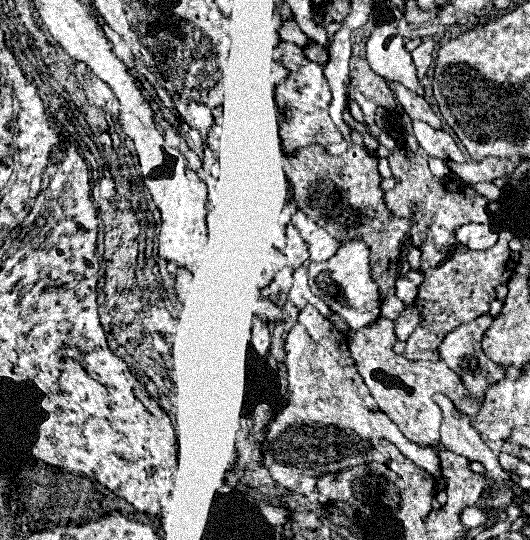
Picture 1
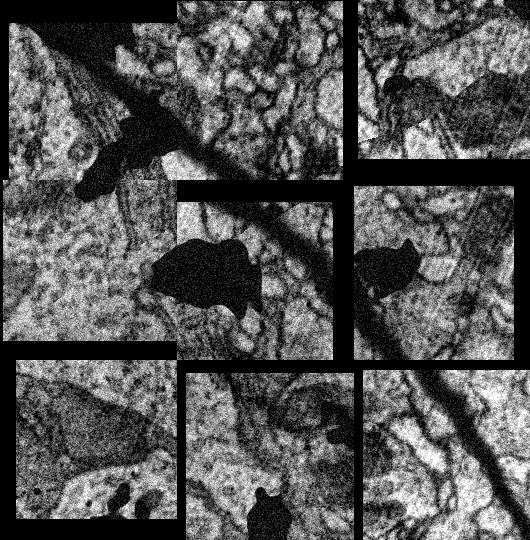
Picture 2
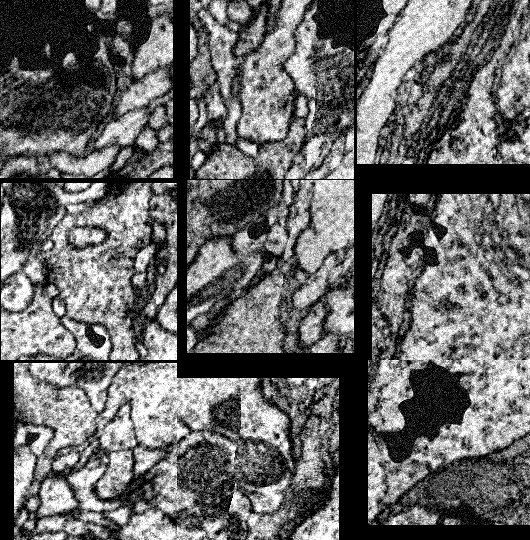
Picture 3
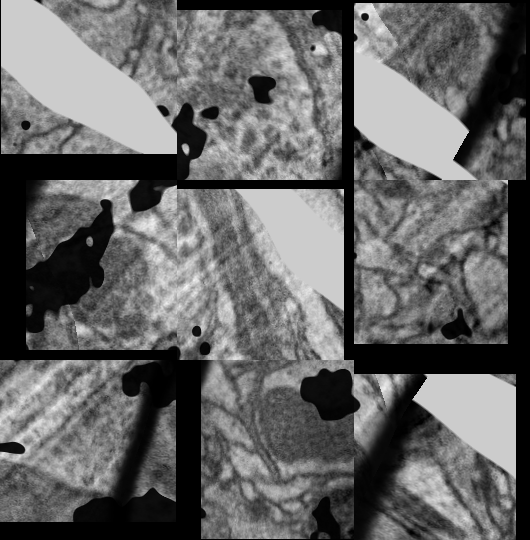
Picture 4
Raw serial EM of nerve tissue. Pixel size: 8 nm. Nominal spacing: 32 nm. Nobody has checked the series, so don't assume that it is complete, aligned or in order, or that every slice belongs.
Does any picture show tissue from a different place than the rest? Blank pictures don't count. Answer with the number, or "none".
none

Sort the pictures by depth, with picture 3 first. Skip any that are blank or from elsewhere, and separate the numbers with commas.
3, 4, 1, 2

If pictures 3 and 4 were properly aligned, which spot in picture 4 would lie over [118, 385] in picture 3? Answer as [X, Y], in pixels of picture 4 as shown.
[366, 205]

